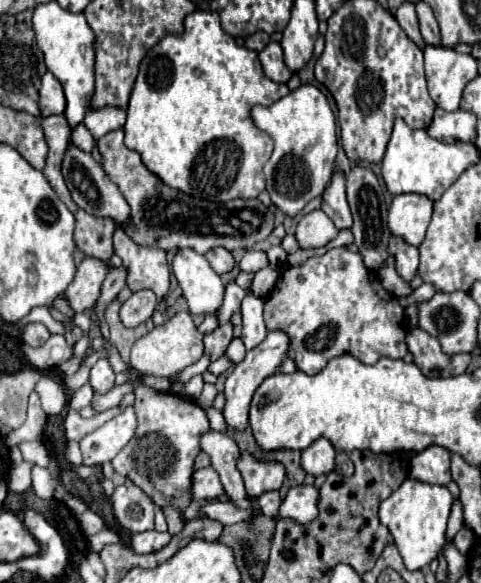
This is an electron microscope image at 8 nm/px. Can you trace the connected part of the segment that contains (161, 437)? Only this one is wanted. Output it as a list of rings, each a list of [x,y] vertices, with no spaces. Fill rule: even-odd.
[[[138,383],[134,387],[134,411],[138,417],[138,429],[136,435],[128,441],[128,445],[114,457],[114,469],[128,469],[126,477],[138,485],[166,515],[168,521],[168,533],[176,535],[180,533],[180,529],[186,525],[186,521],[182,519],[184,509],[190,505],[192,501],[192,473],[194,473],[194,457],[202,451],[200,449],[200,433],[208,433],[210,429],[210,421],[204,413],[204,409],[196,403],[190,401],[188,397],[176,395],[176,393],[162,393],[156,389],[150,389],[142,383]]]

